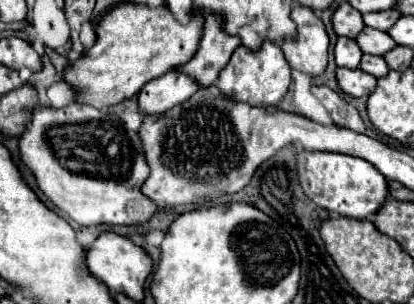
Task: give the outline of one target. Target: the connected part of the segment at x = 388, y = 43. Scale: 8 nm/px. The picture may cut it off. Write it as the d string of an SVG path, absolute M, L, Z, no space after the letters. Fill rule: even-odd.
M364 28L356 36L356 42L364 54L380 54L380 56L396 46L396 42L386 32L374 28Z

